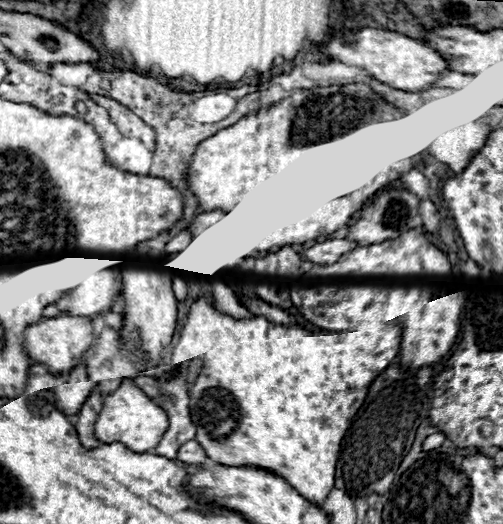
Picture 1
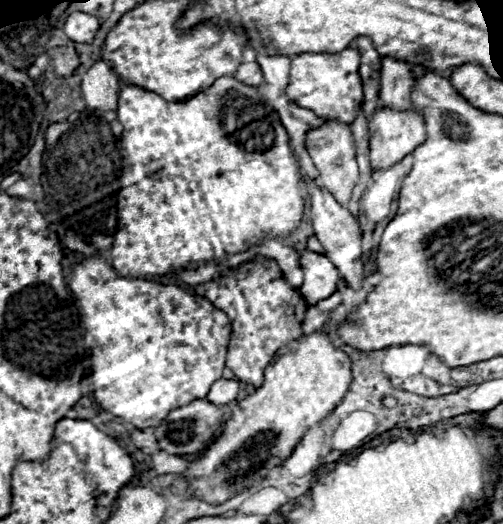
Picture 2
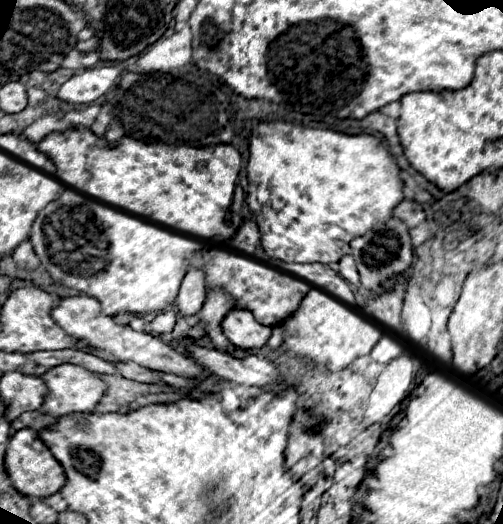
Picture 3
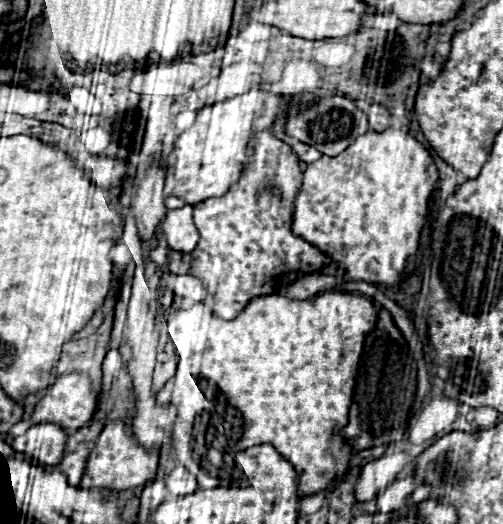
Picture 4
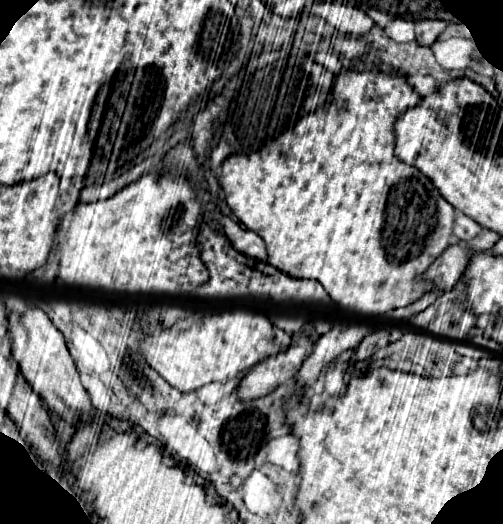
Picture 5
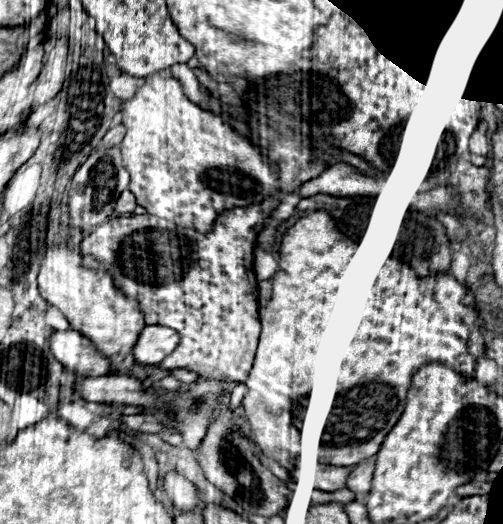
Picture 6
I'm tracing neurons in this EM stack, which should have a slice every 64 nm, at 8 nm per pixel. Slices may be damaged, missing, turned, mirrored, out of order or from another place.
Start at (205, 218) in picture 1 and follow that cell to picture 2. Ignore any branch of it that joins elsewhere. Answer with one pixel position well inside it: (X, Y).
(314, 318)

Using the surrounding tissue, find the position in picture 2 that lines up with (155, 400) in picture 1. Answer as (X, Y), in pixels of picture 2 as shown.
(311, 110)

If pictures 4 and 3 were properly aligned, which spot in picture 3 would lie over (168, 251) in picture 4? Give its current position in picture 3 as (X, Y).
(215, 335)

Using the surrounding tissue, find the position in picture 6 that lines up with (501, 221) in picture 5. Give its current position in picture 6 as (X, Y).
(388, 499)

